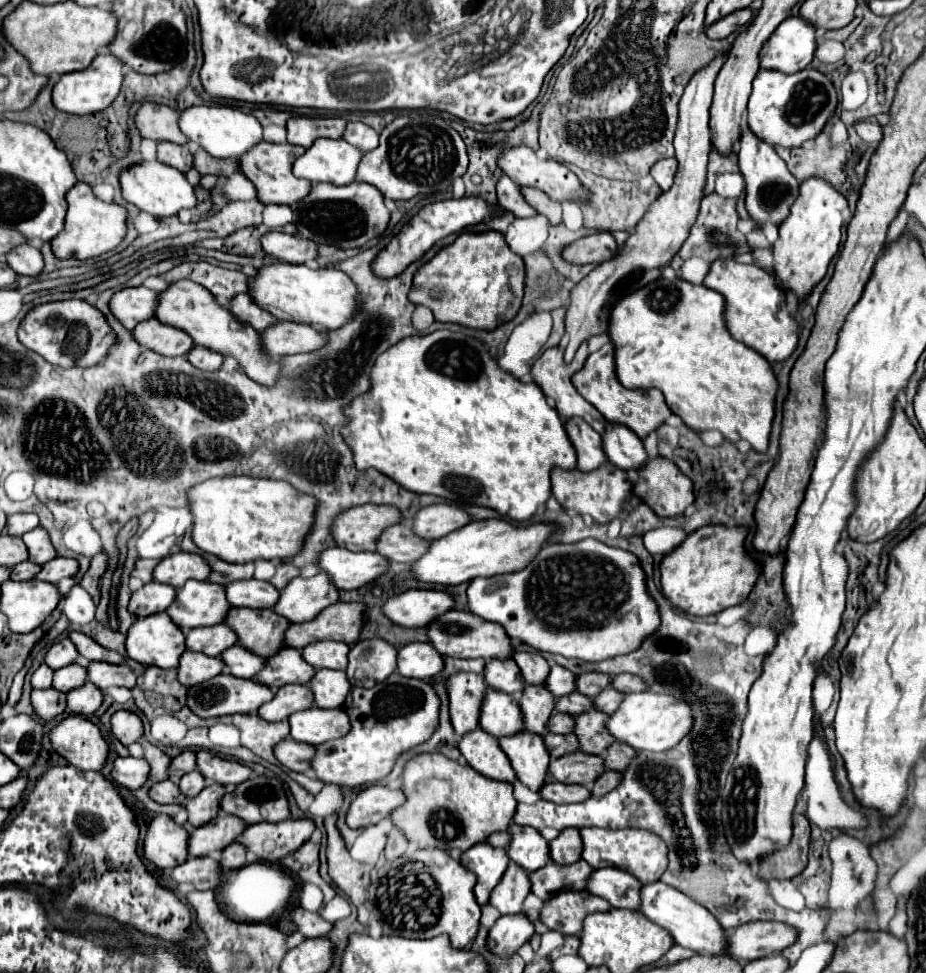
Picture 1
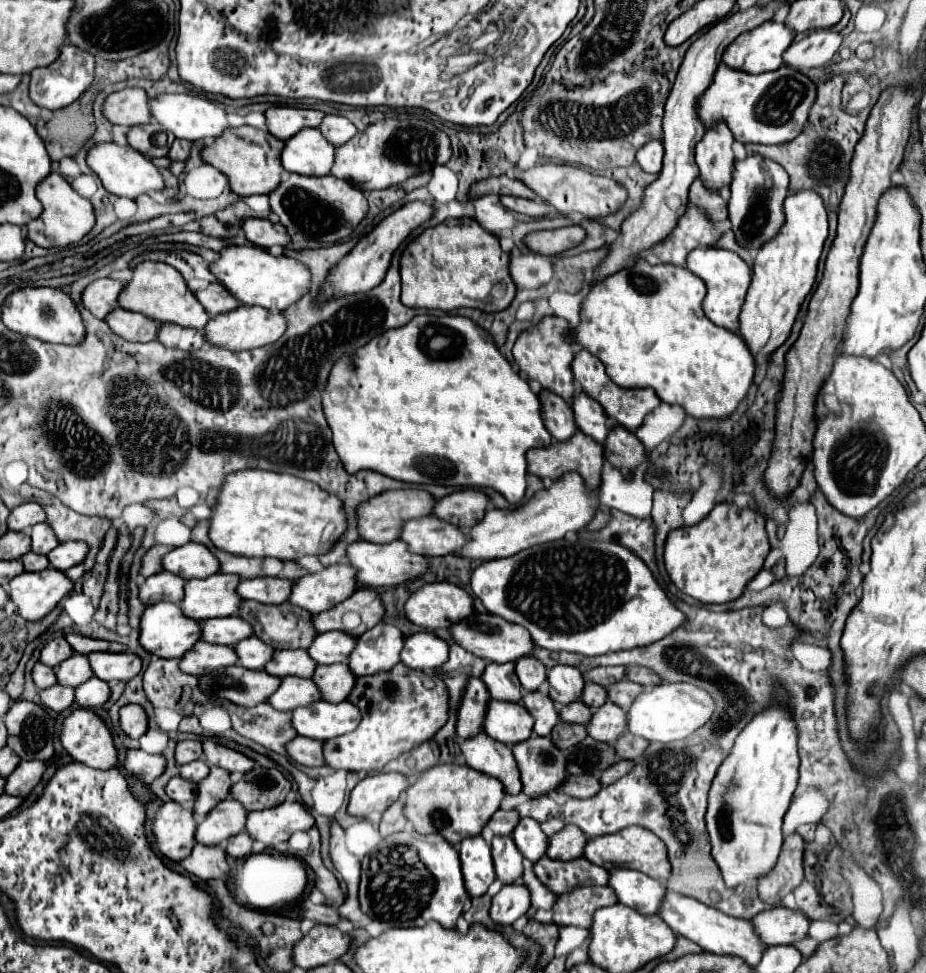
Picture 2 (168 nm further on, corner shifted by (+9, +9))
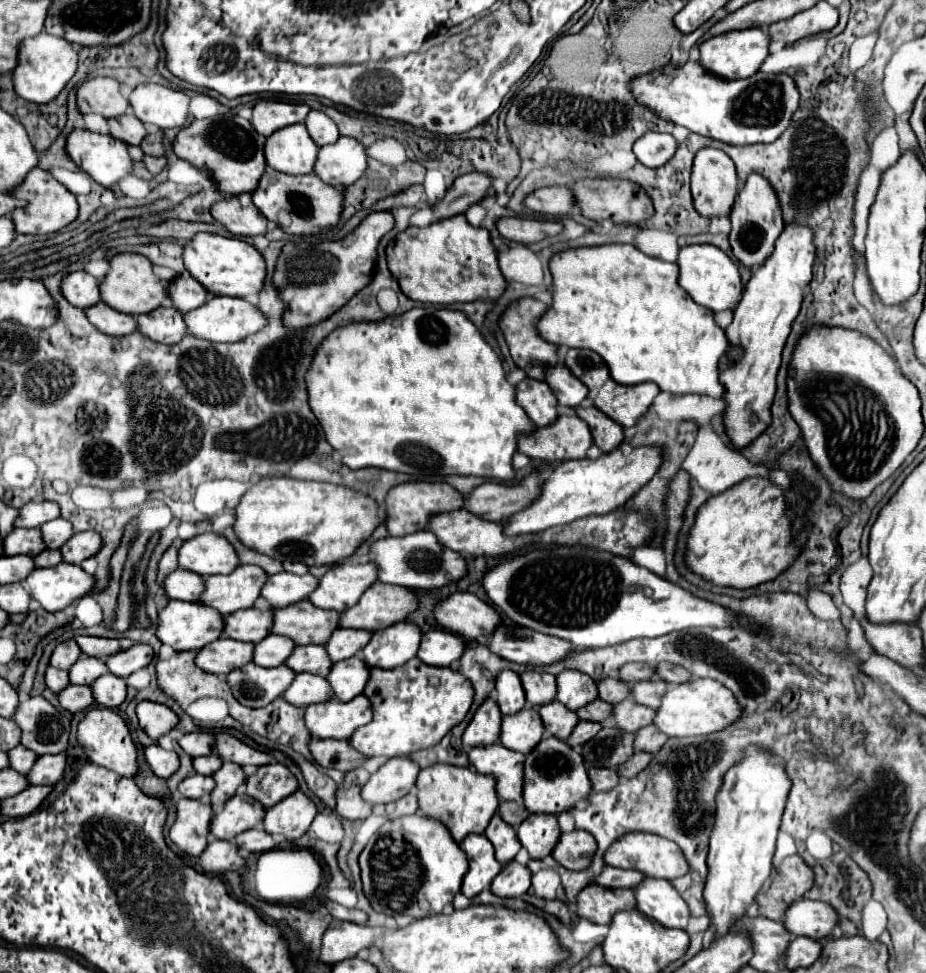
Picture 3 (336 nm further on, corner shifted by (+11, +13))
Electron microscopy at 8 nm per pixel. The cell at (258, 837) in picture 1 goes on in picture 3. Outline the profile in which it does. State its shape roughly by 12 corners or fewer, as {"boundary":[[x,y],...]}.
{"boundary":[[295,791],[265,811],[263,829],[295,841],[307,833],[315,803]]}

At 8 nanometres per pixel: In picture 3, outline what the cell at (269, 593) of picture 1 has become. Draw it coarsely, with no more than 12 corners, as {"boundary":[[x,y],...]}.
{"boundary":[[277,573],[261,595],[273,609],[293,605],[317,587],[311,573]]}

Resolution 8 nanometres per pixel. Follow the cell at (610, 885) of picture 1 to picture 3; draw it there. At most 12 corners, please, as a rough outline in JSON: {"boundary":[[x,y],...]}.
{"boundary":[[645,877],[637,909],[663,927],[687,927],[689,909],[671,881]]}

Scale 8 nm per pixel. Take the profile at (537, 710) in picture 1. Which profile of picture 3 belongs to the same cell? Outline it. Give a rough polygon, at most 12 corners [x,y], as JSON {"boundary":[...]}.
{"boundary":[[557,699],[541,705],[545,733],[561,741],[579,717]]}

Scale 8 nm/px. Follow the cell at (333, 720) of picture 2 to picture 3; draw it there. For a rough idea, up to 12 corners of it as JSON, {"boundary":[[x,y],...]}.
{"boundary":[[365,695],[305,709],[319,739],[349,739],[371,721]]}

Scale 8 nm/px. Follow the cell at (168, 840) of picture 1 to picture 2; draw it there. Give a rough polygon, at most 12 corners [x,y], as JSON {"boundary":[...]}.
{"boundary":[[175,801],[155,817],[159,851],[181,861],[195,847],[193,811]]}

